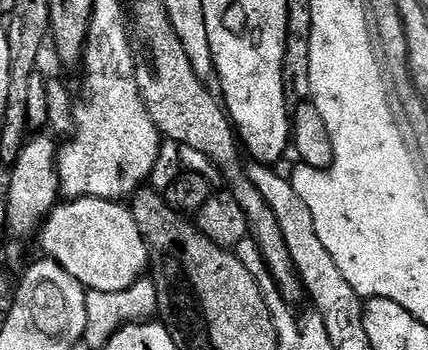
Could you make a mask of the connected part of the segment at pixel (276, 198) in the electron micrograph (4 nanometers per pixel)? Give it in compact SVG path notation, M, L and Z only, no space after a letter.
M259 162L249 163L245 174L278 219L282 236L286 239L287 249L294 260L296 272L300 274L301 285L307 293L310 292L309 297L312 302L330 304L332 298L336 298L336 302L340 300L344 302L348 296L348 289L351 287L346 282L345 276L341 274L340 265L334 262L333 256L322 246L321 239L317 236L313 215L310 214L309 207L301 193L298 194L294 190L294 184L291 181L278 177L275 169L269 165Z

